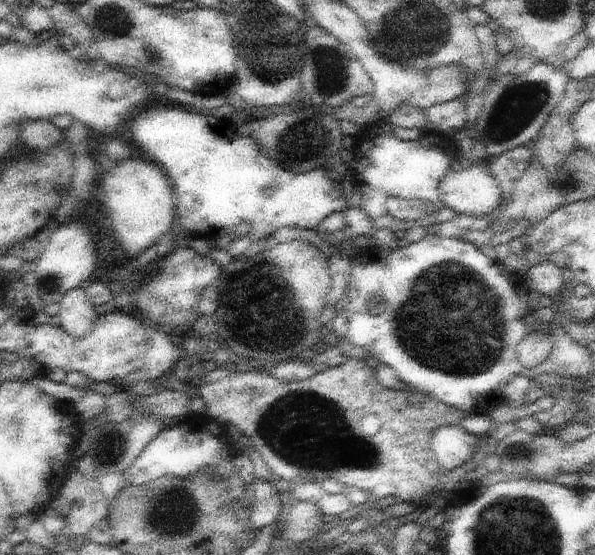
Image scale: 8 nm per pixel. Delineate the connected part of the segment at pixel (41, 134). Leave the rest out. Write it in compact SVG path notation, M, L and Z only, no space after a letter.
M26 120L22 122L20 132L22 140L28 144L26 147L32 151L50 150L64 138L62 130L46 120Z

